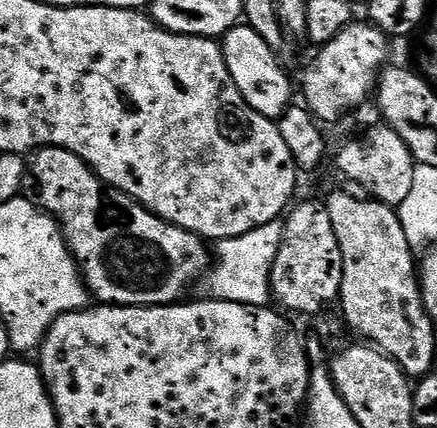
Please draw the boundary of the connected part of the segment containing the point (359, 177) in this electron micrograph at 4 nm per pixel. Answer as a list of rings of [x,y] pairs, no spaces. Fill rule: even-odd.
[[[387,123],[379,124],[361,141],[342,146],[336,157],[336,165],[341,175],[361,185],[369,198],[381,201],[383,205],[399,207],[406,195],[410,195],[410,187],[414,187],[414,171],[418,162],[412,158],[410,147],[402,143],[402,135],[398,135],[398,131],[391,129]]]

